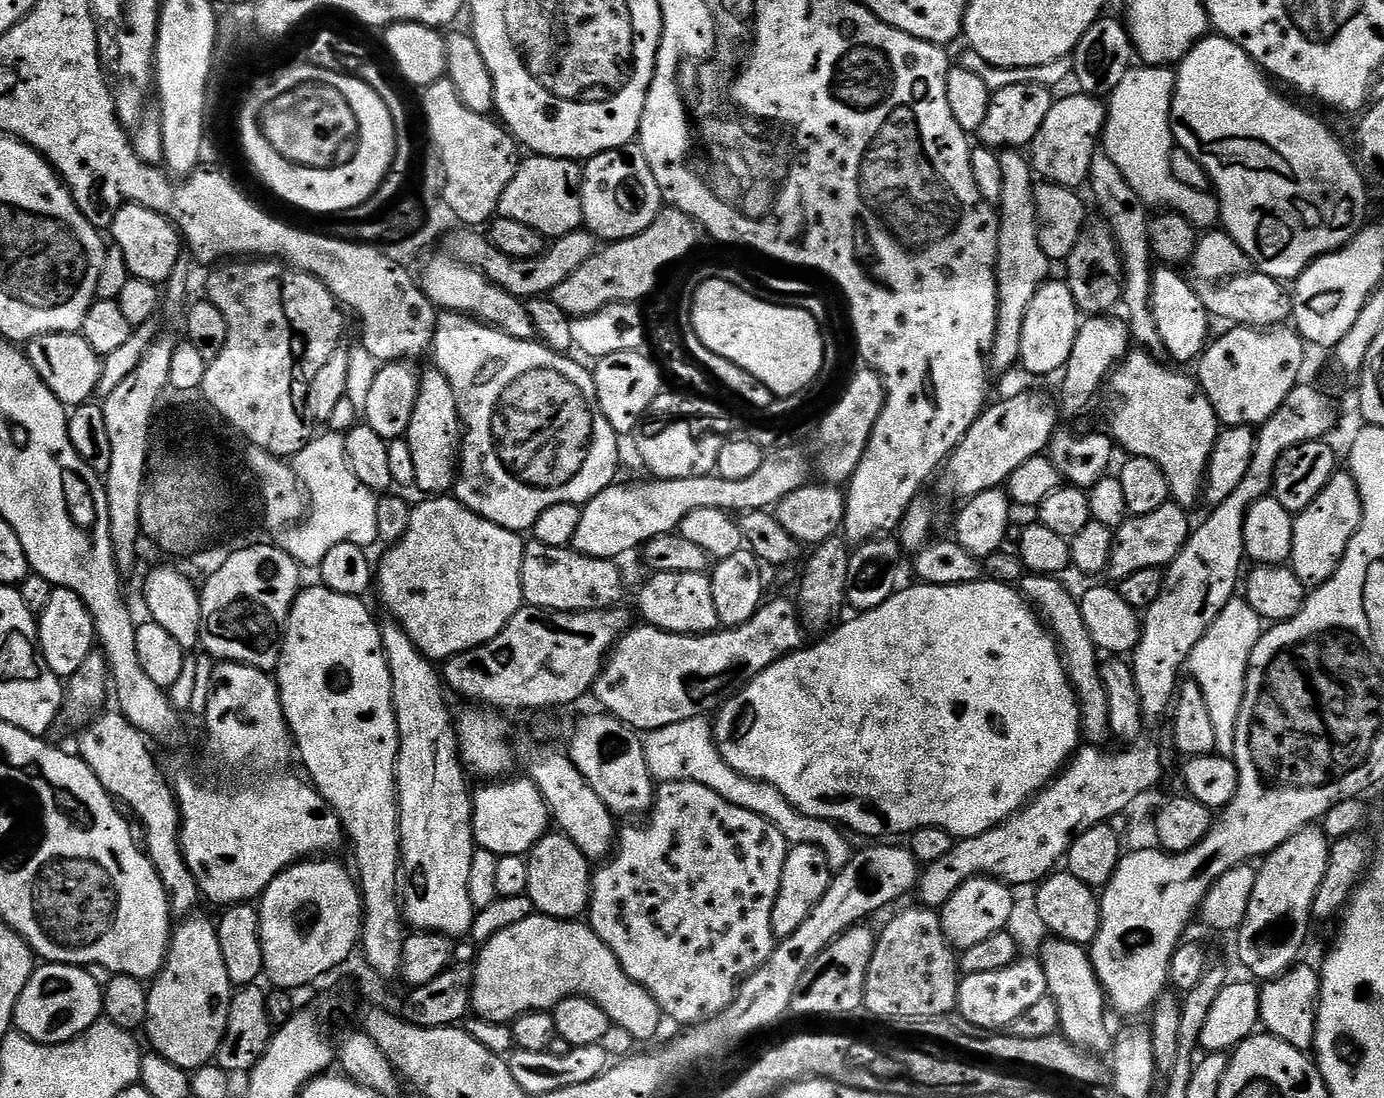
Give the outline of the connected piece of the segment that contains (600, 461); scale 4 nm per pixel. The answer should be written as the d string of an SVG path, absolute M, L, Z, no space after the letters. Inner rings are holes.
M444 312L436 321L436 336L432 339L431 355L436 355L435 367L450 382L450 390L454 390L454 402L458 406L458 414L462 425L462 447L458 461L458 475L454 485L455 499L466 505L474 514L494 522L511 532L527 533L538 522L542 510L550 510L550 506L559 504L588 503L602 490L606 490L617 479L616 467L620 464L620 444L618 434L606 422L602 410L598 406L598 394L594 386L594 378L589 369L584 369L571 355L556 352L543 342L536 340L519 340L510 334L500 332L491 324L482 324L470 316L461 316L459 312Z

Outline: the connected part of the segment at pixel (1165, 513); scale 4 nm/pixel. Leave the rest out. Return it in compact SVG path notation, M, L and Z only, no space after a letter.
M1169 502L1150 514L1142 514L1125 520L1119 528L1115 529L1112 537L1112 553L1106 573L1107 579L1119 582L1130 578L1130 574L1135 574L1138 570L1163 569L1171 564L1172 559L1183 550L1184 543L1188 541L1190 535L1188 516L1189 513L1179 504Z

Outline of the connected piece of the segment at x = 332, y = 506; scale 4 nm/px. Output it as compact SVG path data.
M342 446L315 448L302 451L294 458L296 475L310 493L310 511L299 524L289 527L281 535L285 536L278 540L279 547L299 562L304 570L319 569L322 558L326 558L334 546L342 546L342 542L350 542L368 550L379 538L377 493L362 486Z

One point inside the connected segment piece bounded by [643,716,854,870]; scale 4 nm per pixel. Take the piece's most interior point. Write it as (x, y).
(689, 751)

